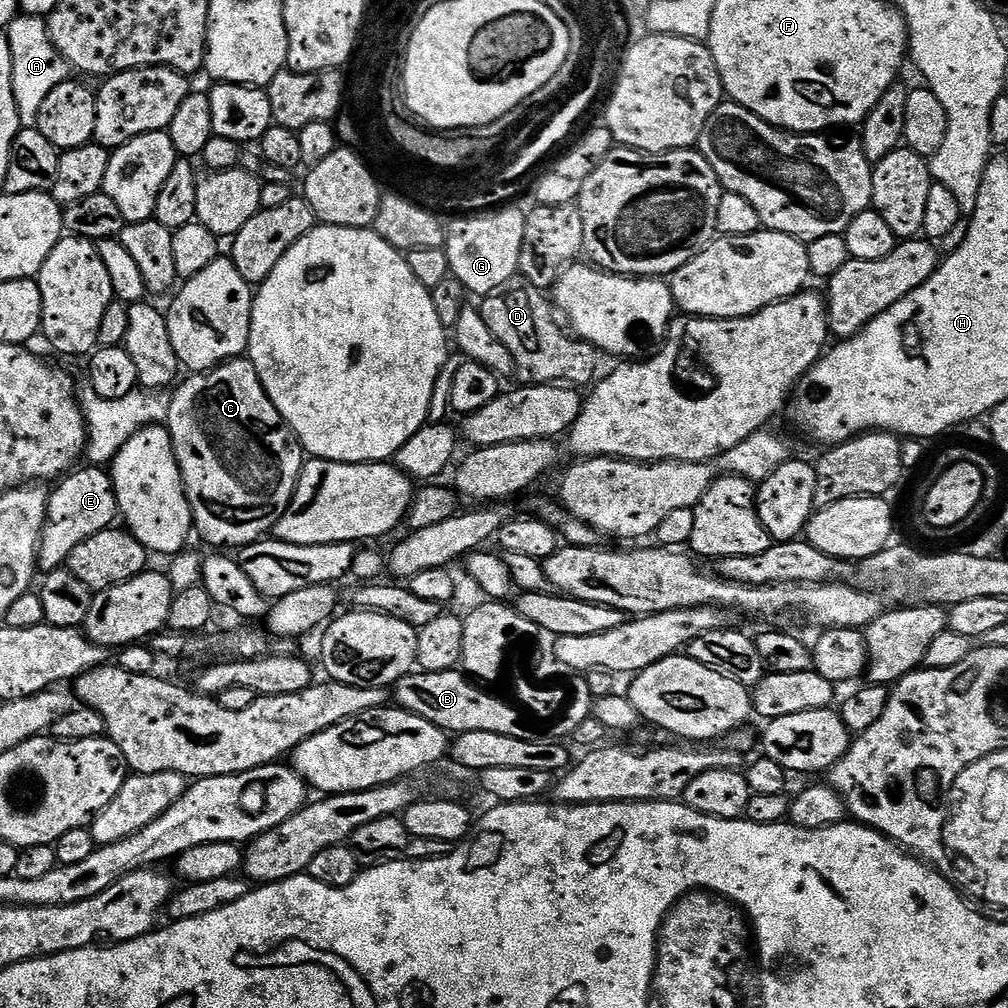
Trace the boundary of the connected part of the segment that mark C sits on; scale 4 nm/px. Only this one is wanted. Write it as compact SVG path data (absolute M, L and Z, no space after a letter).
M237 358L228 361L227 364L219 364L217 368L212 368L209 372L197 372L187 378L189 380L181 379L179 381L178 387L175 389L175 391L177 390L176 393L174 391L171 393L166 427L172 439L172 449L182 474L186 498L190 502L194 532L197 537L200 535L206 543L213 544L216 547L213 549L232 550L228 548L233 548L233 550L239 550L245 544L255 544L257 540L267 537L275 529L278 518L282 518L282 514L288 508L288 503L292 500L300 472L304 469L306 463L306 453L300 447L300 441L296 439L296 435L288 427L288 423L282 418L282 414L278 414L274 402L270 402L251 360Z

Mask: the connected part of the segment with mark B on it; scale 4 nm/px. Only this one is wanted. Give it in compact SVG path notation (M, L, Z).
M413 670L394 686L395 703L407 712L418 714L418 718L426 718L426 722L434 722L434 726L444 729L449 734L487 730L494 734L510 734L510 738L522 738L522 742L567 741L574 734L574 730L578 730L578 726L582 726L582 722L586 722L593 715L594 697L580 696L580 704L572 708L572 720L564 720L564 724L556 724L556 728L540 728L540 724L532 724L532 720L524 720L520 712L512 712L512 708L507 708L506 699L491 696L480 688L483 687L460 670L450 672Z

